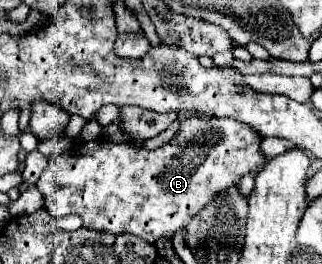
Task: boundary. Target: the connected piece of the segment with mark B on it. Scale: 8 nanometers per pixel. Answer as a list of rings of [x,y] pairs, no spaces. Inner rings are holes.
[[[186,116],[170,142],[158,150],[134,148],[130,144],[114,144],[110,140],[90,140],[84,146],[50,156],[46,170],[38,180],[38,190],[44,196],[46,208],[54,218],[64,218],[68,214],[78,214],[84,226],[90,230],[102,230],[110,234],[134,234],[150,244],[160,238],[170,238],[184,230],[188,222],[198,216],[202,206],[212,202],[220,192],[236,186],[246,174],[256,176],[266,164],[266,156],[260,152],[262,136],[248,124],[214,118],[214,116]]]

